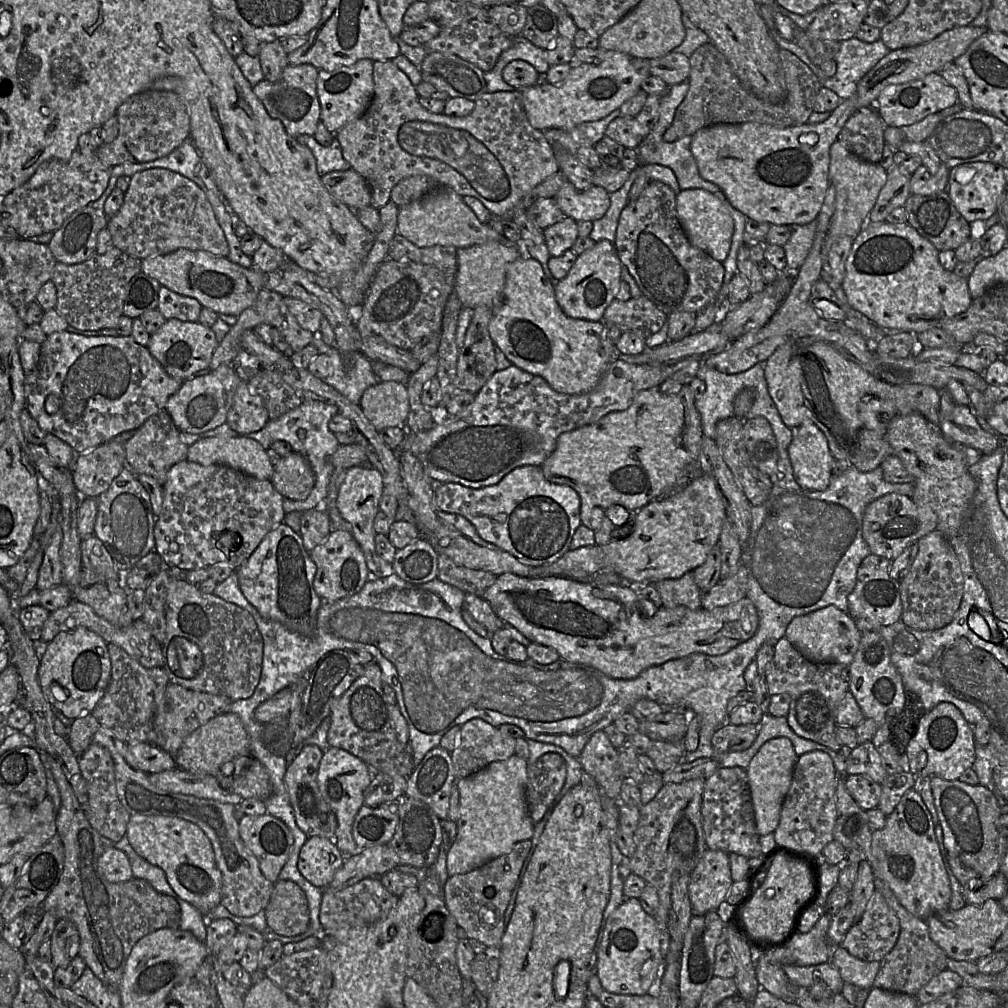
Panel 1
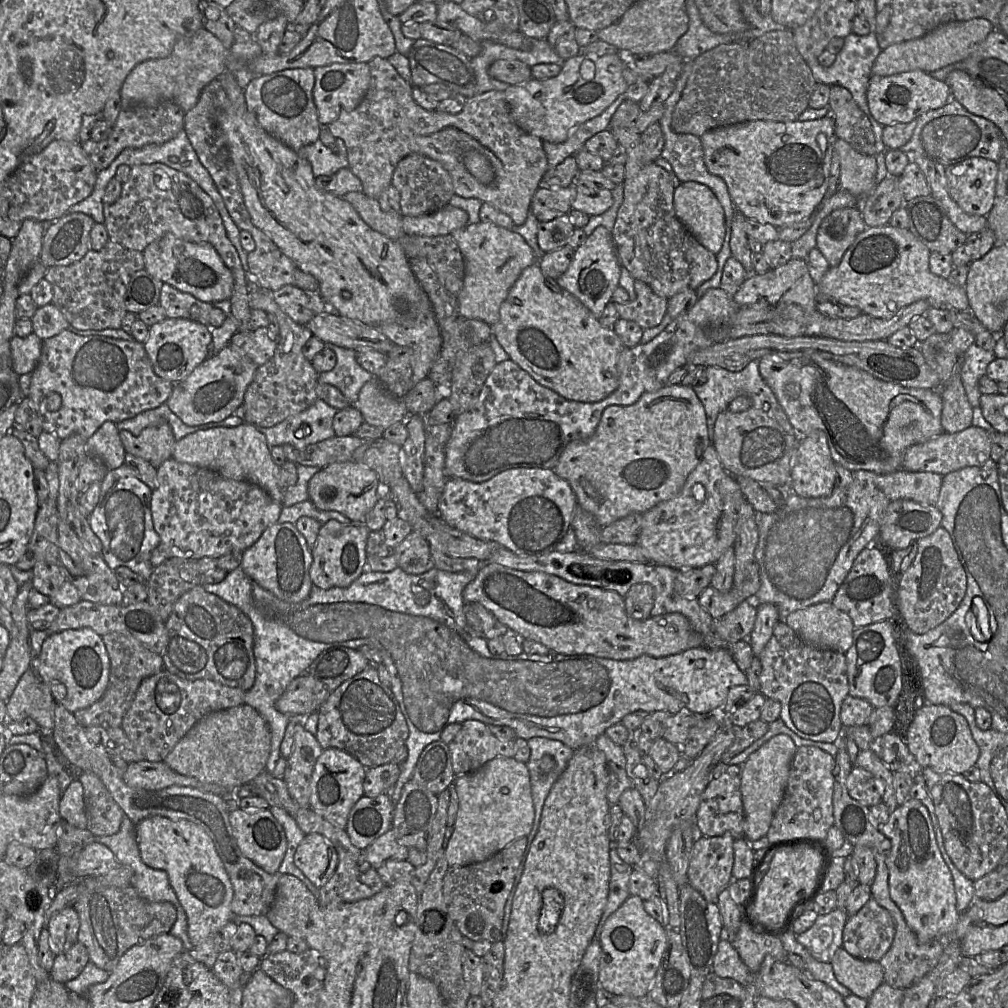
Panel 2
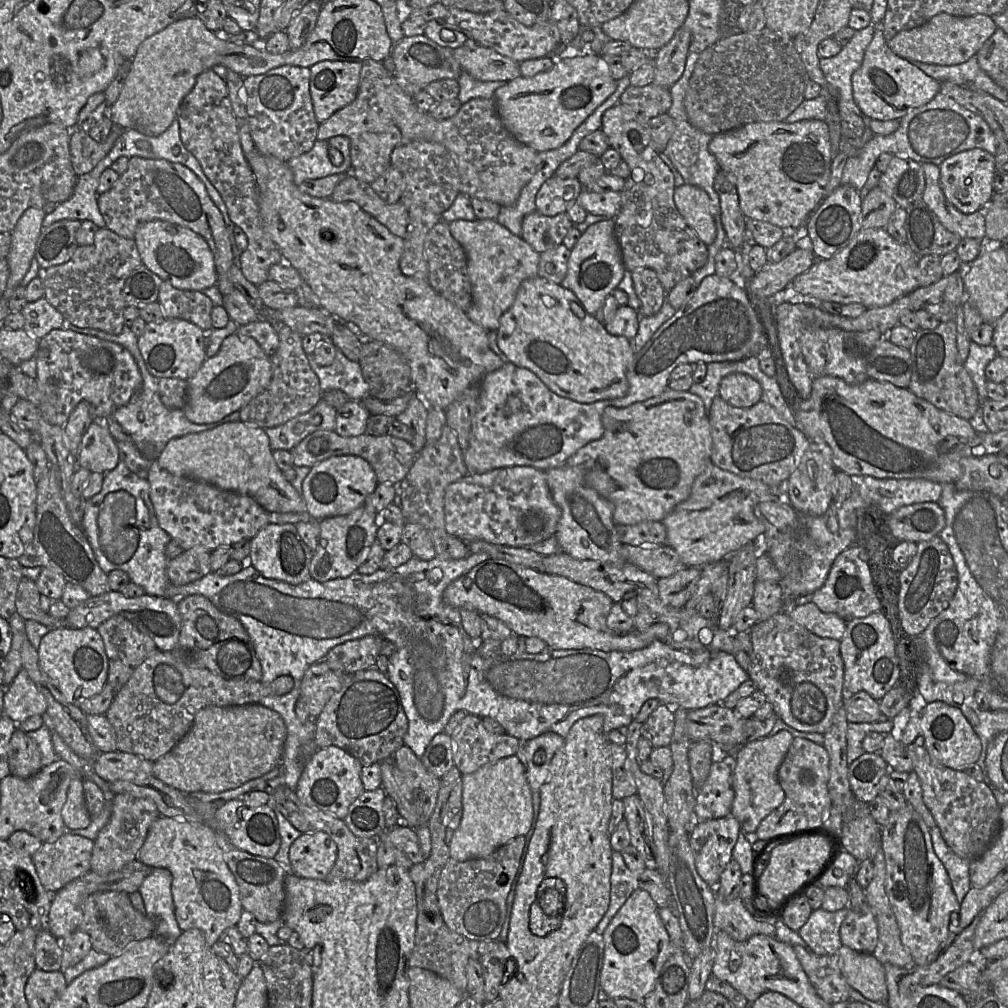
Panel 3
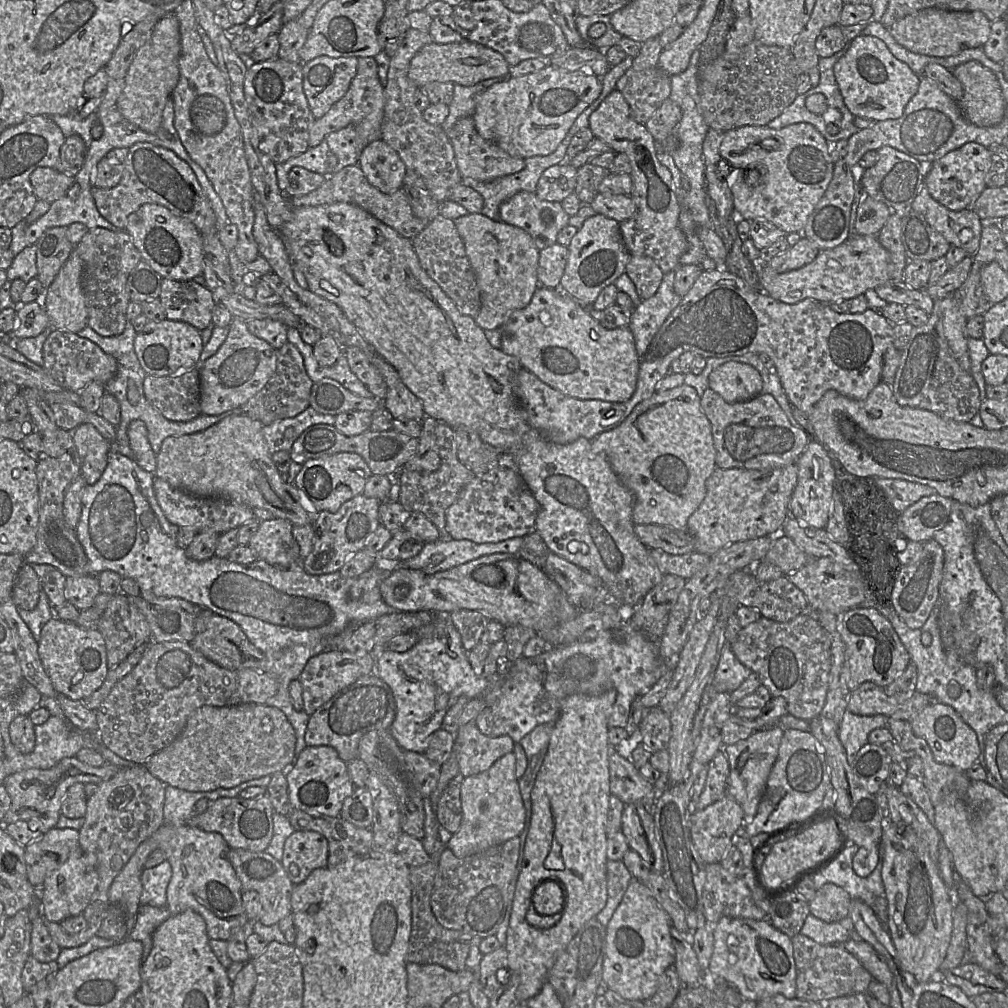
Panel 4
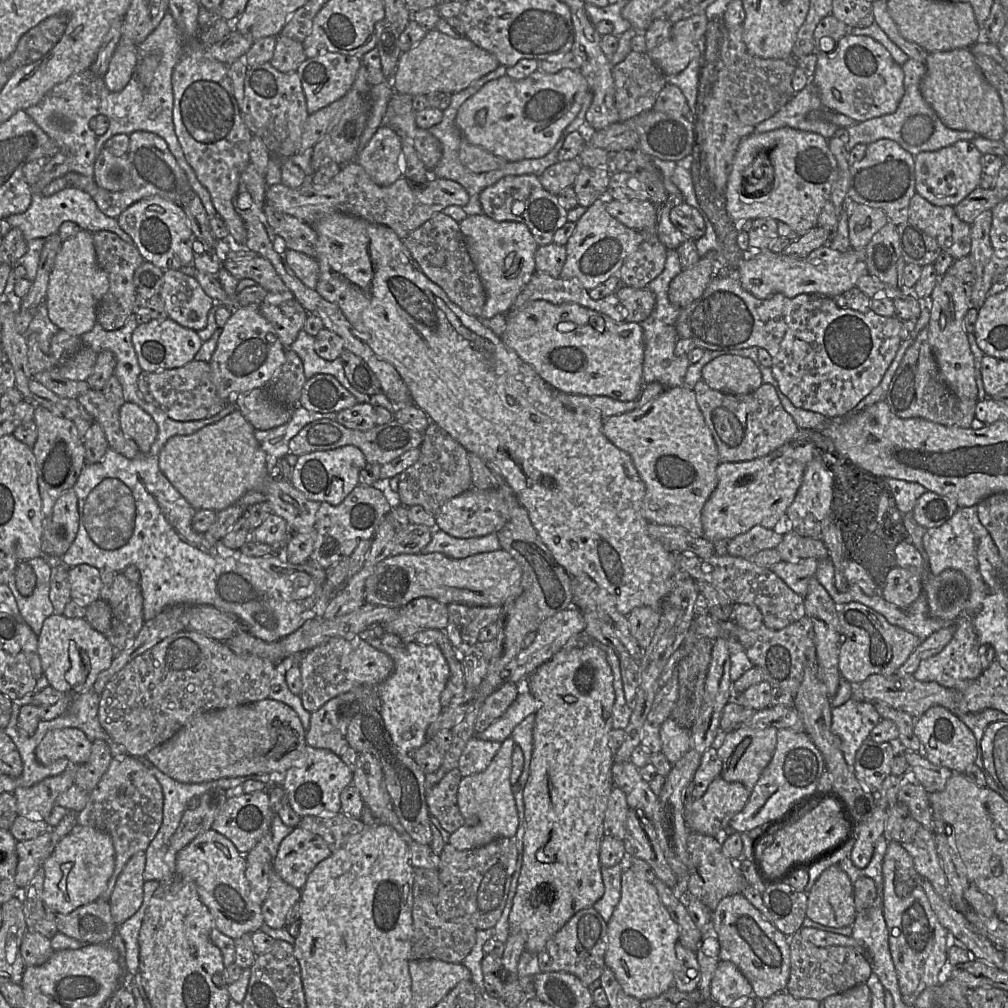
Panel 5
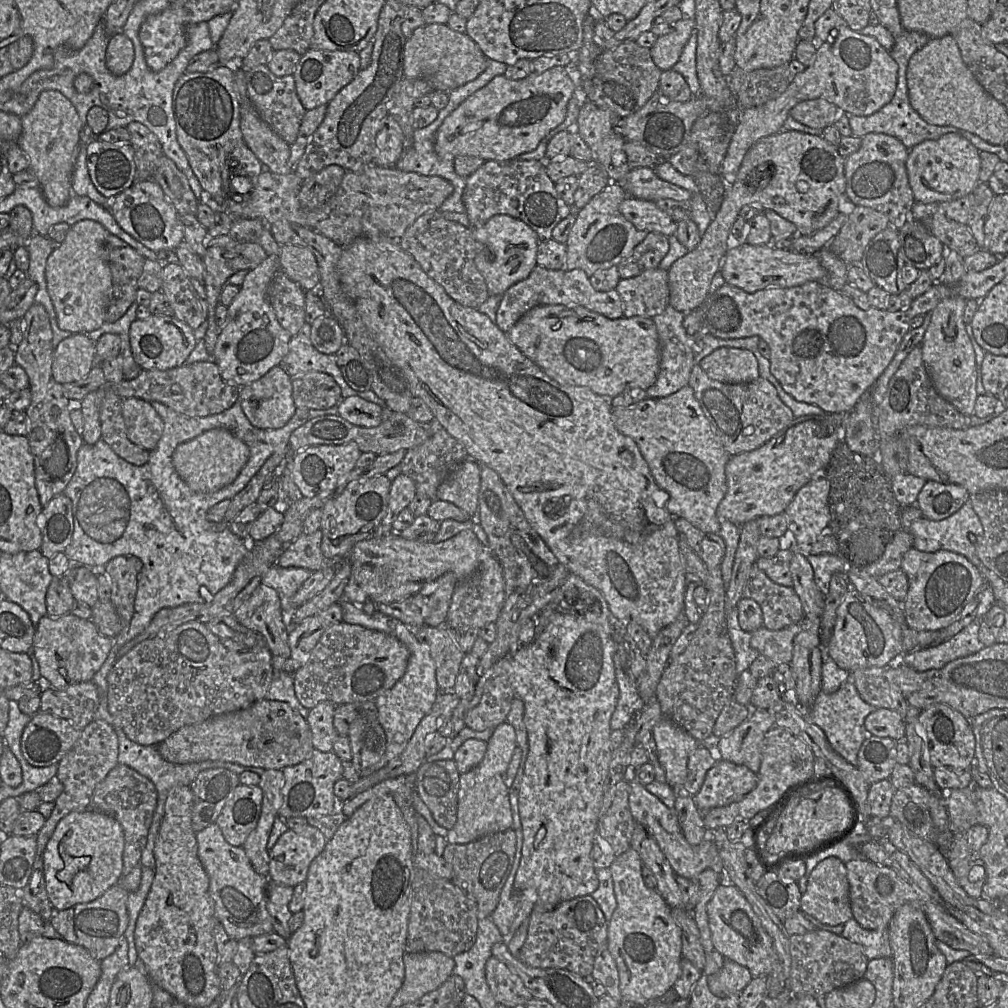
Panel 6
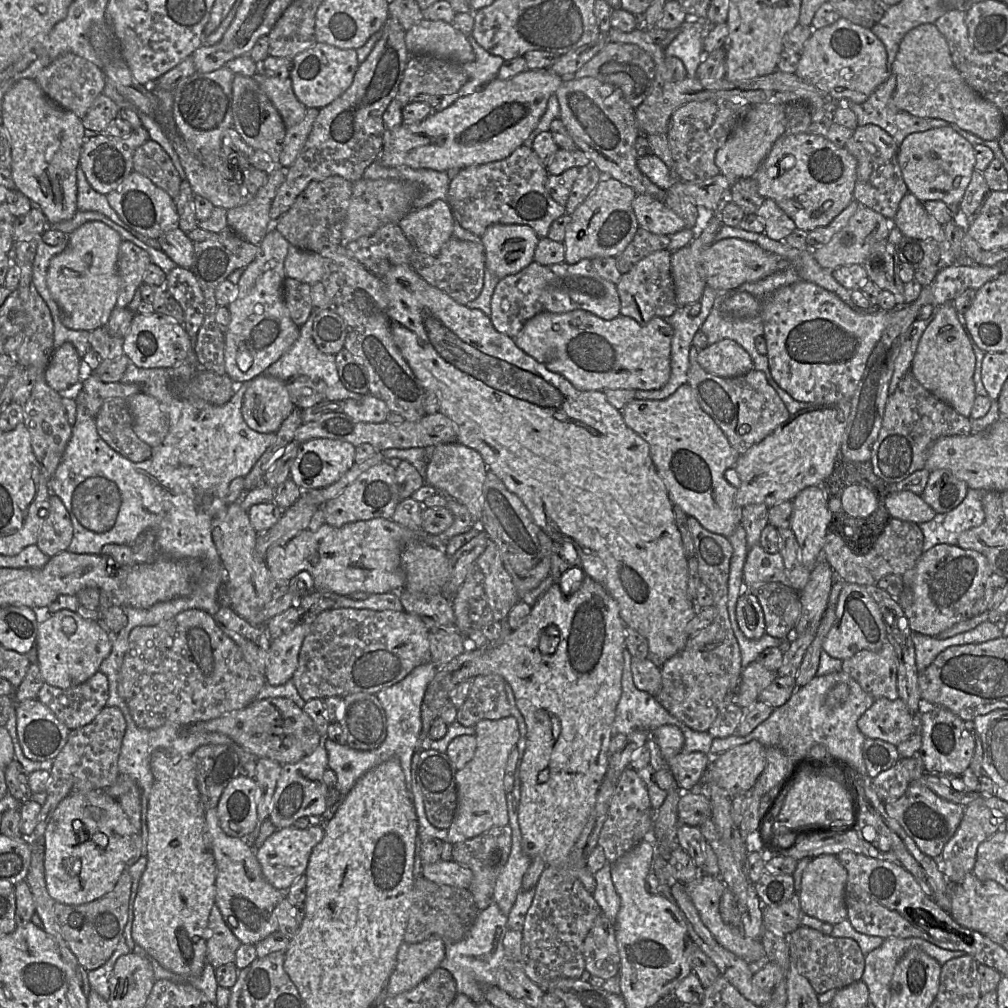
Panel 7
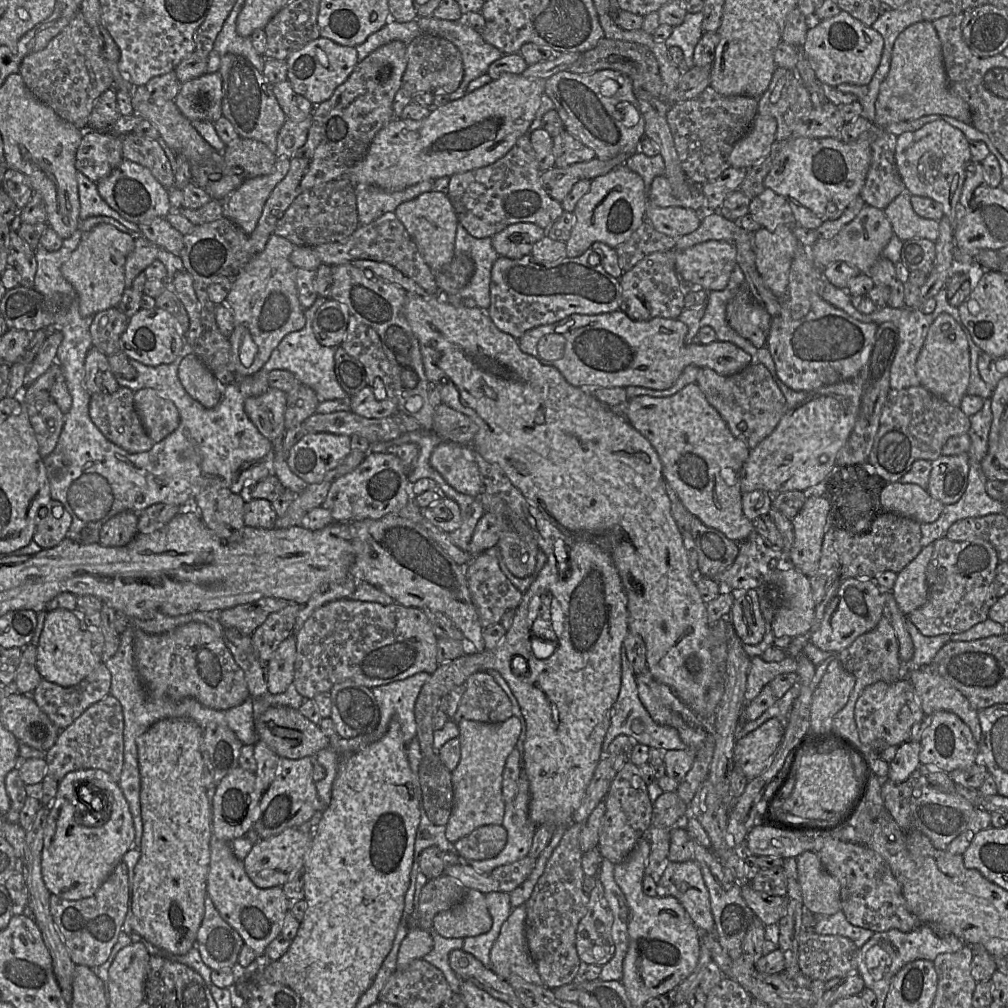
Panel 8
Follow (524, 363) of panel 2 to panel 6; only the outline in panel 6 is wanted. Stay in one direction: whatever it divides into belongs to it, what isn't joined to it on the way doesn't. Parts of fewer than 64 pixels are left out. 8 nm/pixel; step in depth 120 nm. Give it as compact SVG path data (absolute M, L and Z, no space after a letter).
M540 305L507 332L509 340L549 377L614 397L631 389L646 391L657 380L660 349L652 318L609 319L582 306Z

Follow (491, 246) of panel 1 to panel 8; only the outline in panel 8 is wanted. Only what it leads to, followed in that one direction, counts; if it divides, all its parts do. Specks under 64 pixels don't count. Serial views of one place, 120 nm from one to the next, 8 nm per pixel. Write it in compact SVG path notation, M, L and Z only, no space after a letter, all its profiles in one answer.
M529 222L511 224L491 237L499 256L511 259L531 253L535 242L546 235L546 230Z

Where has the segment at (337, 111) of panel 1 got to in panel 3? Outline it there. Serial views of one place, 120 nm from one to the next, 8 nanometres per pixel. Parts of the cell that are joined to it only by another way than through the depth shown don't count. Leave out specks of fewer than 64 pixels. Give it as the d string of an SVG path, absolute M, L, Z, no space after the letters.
M323 60L309 69L309 89L318 123L324 122L357 97L361 62Z

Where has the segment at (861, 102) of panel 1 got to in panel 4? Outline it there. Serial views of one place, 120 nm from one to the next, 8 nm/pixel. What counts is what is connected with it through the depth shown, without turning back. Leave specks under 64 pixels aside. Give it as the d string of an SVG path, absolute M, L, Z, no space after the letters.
M926 8L908 15L890 28L893 38L907 50L930 57L947 58L983 47L991 32L991 21L980 11L947 11Z

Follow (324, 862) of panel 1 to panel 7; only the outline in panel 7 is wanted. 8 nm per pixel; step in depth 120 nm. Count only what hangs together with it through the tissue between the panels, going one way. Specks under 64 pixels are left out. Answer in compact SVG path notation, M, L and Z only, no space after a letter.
M311 824L306 829L293 826L277 829L255 850L255 856L266 880L277 890L286 892L290 886L305 874L313 848L322 840L324 827Z

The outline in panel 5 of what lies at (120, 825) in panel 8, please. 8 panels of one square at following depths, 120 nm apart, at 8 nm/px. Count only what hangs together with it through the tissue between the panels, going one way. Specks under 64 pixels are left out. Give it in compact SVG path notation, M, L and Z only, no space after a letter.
M76 825L59 840L43 864L43 900L56 914L68 914L98 900L107 888L115 864L111 837L90 826Z

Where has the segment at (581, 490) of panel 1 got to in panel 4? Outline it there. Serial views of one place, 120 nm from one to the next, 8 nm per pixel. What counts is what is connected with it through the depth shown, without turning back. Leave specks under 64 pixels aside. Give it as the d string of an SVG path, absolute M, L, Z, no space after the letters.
M682 384L655 392L620 424L590 441L591 450L606 456L620 482L633 494L635 524L664 525L687 532L688 519L705 498L706 481L716 468L711 424L694 387Z

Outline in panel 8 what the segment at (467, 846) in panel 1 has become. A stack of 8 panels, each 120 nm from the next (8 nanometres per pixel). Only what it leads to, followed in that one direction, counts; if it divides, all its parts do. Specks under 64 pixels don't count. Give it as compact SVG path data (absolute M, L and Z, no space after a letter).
M516 716L502 723L463 720L458 724L461 757L452 771L453 805L446 824L446 839L455 843L483 825L501 825L505 802L502 797L502 775L507 757L516 747L521 724Z

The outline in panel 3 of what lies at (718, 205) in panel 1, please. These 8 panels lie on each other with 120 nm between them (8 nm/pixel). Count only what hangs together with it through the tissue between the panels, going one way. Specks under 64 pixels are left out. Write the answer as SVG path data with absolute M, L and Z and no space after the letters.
M683 184L674 189L674 203L686 223L707 246L716 238L716 225L710 213L710 199L700 187Z

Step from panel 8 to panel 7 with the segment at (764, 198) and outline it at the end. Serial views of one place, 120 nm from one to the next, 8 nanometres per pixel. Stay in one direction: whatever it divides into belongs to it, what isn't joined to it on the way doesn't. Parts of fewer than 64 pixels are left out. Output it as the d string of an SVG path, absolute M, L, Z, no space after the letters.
M769 198L764 199L755 215L764 222L764 234L774 241L784 241L796 228L793 220Z

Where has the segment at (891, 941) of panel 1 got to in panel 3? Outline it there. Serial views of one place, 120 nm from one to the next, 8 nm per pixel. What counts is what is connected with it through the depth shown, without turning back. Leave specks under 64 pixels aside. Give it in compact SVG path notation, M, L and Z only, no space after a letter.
M867 904L860 910L848 910L840 927L840 940L843 946L856 952L873 954L878 942L878 926Z

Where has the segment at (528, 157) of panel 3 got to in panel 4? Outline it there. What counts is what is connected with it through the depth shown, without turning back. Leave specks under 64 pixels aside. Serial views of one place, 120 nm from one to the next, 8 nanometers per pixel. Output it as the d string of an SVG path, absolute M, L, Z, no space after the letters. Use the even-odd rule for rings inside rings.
M358 57L356 75L345 95L334 103L326 114L313 122L309 132L309 147L317 146L330 133L349 125L355 126L357 135L365 144L382 139L384 107L384 85L379 80L378 66L374 57ZM472 116L459 119L445 133L454 149L455 161L462 178L469 177L486 182L498 177L515 174L525 167L523 158L513 157L497 145L482 138L475 127Z

